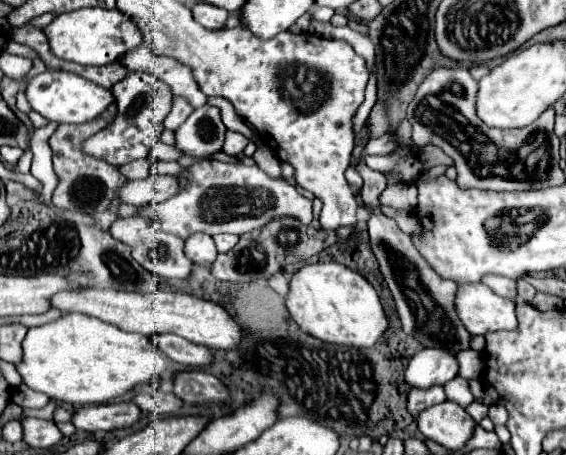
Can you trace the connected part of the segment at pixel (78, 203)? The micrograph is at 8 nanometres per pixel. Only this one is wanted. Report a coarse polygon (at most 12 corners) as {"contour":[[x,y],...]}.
{"contour":[[97,122],[59,124],[49,138],[59,184],[51,204],[69,212],[105,212],[129,180],[117,166],[83,152],[105,130]]}

